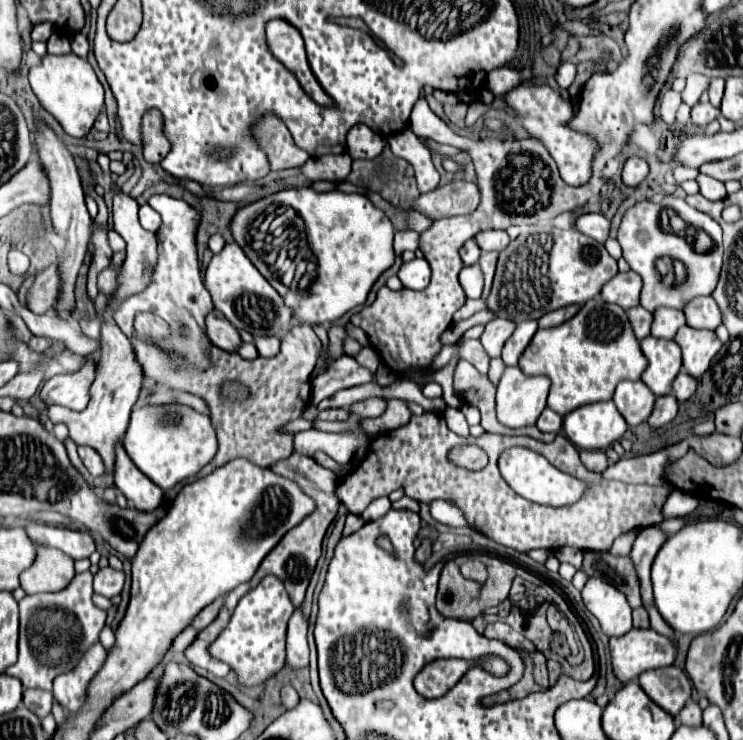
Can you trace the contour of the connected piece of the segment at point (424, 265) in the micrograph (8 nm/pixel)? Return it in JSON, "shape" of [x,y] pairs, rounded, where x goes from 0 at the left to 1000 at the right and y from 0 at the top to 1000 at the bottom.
{"shape":[[[556,350],[550,355],[542,355],[537,372],[540,382],[548,391],[572,391],[580,377],[580,361],[572,350]]]}

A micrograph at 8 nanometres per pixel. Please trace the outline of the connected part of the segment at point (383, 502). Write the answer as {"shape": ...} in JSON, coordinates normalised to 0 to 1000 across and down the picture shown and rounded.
{"shape":[[[524,672],[505,674],[505,677],[499,680],[499,685],[494,685],[494,688],[486,693],[486,699],[489,699],[491,704],[505,704],[505,701],[513,701],[513,699],[518,696],[518,691],[524,691],[524,688],[526,688]]]}

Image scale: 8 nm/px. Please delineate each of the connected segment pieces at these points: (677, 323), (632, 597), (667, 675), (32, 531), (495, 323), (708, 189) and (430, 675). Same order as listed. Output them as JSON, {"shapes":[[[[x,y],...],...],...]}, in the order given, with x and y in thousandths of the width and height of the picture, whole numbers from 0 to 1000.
{"shapes":[[[[890,415],[890,420],[882,420],[879,426],[879,442],[876,442],[876,453],[884,458],[900,458],[906,461],[911,447],[925,439],[925,431],[919,426],[919,420],[911,418],[900,418],[900,415]]],[[[785,745],[785,772],[793,780],[806,780],[841,801],[847,818],[863,820],[860,780],[847,750],[822,750],[820,745]]],[[[908,899],[863,909],[860,926],[887,955],[908,969],[914,966],[919,950],[930,942],[930,923],[925,912]]],[[[39,707],[34,718],[47,736],[79,742],[101,758],[117,755],[128,745],[125,726],[117,718],[101,718],[101,715],[90,715],[90,712],[69,712],[69,709],[58,709],[58,707]]],[[[664,431],[653,439],[653,447],[647,453],[647,464],[653,469],[653,474],[658,477],[658,482],[672,482],[674,472],[680,466],[680,461],[690,453],[696,436],[688,431]]],[[[941,234],[937,245],[942,254],[942,261],[957,272],[973,270],[978,265],[974,247]]],[[[588,891],[572,899],[569,907],[559,915],[559,934],[572,945],[596,942],[607,928],[618,923],[631,901],[634,896],[623,891]]]]}

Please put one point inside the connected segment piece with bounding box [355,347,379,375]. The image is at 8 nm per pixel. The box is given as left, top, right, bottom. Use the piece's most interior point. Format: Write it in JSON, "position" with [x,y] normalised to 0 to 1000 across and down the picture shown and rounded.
{"position":[497,486]}

